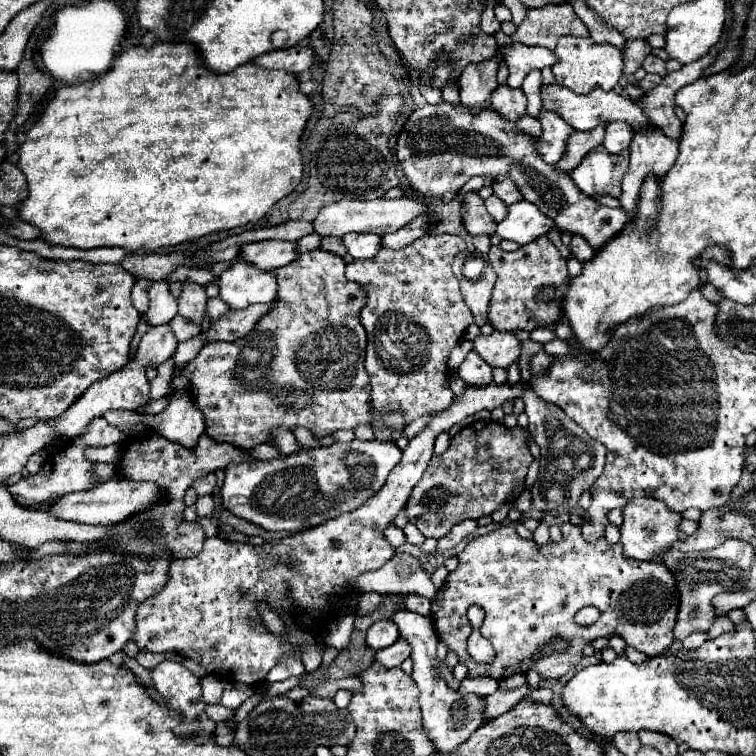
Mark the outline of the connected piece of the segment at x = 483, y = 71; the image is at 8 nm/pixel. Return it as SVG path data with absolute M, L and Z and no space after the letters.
M490 58L486 62L470 62L460 78L458 78L458 88L460 88L460 102L474 112L480 108L490 106L490 94L498 86L496 80L498 72L498 58Z

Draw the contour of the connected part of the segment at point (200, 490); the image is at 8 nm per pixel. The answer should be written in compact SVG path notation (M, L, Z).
M206 474L206 476L198 478L198 480L192 484L192 488L196 490L196 494L198 494L198 496L212 494L212 492L214 492L214 488L216 488L216 476L214 476L214 474Z

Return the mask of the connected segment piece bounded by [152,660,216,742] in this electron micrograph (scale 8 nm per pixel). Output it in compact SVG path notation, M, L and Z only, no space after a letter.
M164 660L160 662L154 670L152 670L152 680L154 680L154 686L158 690L160 696L164 696L168 708L174 708L178 712L182 712L184 716L184 724L180 724L176 728L178 734L200 734L200 742L206 740L206 736L214 734L214 728L216 728L216 722L212 722L206 712L204 712L204 700L202 700L202 692L200 692L200 682L198 678L180 662L176 660Z

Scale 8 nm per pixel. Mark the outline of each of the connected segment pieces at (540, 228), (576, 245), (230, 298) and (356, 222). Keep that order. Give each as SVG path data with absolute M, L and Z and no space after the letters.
M520 200L508 206L508 214L502 222L496 222L496 236L502 240L514 240L518 244L528 244L534 238L546 234L554 222L544 216L534 204Z
M572 236L570 242L570 250L572 254L582 262L582 260L590 260L594 256L594 250L590 248L590 244L586 244L586 240L582 240L582 236Z
M234 262L220 276L220 298L230 310L242 310L252 304L272 302L278 284L272 272L262 272L246 262Z
M380 198L380 200L372 200L372 202L340 200L330 206L324 206L318 212L318 216L312 220L312 226L314 226L314 234L318 234L320 238L344 236L348 232L372 232L372 234L384 236L388 232L400 230L406 222L414 220L420 214L422 214L422 202L412 200L412 198L398 198L398 200L382 200Z

